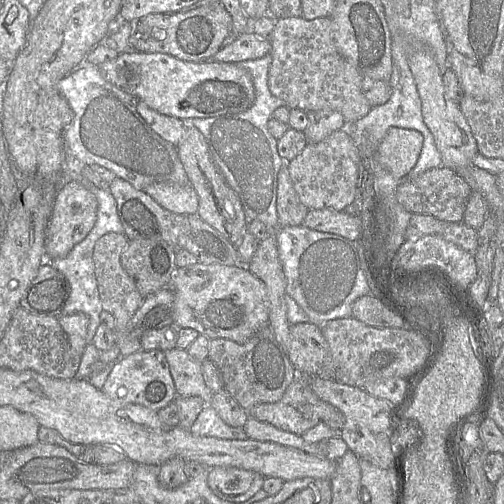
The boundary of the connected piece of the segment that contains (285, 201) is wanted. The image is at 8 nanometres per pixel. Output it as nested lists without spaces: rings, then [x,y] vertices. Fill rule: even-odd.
[[[286,162],[278,173],[276,209],[281,227],[302,225],[309,211],[295,191]]]

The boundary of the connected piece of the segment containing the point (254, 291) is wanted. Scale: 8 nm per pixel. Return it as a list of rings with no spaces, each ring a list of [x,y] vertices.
[[[198,262],[185,267],[177,267],[168,287],[173,291],[175,298],[174,325],[178,328],[195,329],[210,340],[221,338],[242,344],[259,329],[269,324],[269,301],[265,285],[245,265],[229,266]]]

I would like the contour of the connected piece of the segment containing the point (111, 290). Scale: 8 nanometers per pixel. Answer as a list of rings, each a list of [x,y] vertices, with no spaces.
[[[106,233],[97,240],[93,251],[100,300],[103,309],[111,313],[115,318],[114,333],[116,335],[116,344],[120,348],[120,357],[125,357],[142,350],[140,339],[127,332],[128,323],[145,299],[121,264],[121,254],[128,242],[129,239],[124,233]]]

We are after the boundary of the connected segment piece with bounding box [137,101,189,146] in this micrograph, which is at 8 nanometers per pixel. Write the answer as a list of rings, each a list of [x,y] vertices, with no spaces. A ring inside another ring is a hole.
[[[143,101],[137,102],[137,110],[156,134],[175,146],[181,141],[189,125],[189,121],[159,113]]]

